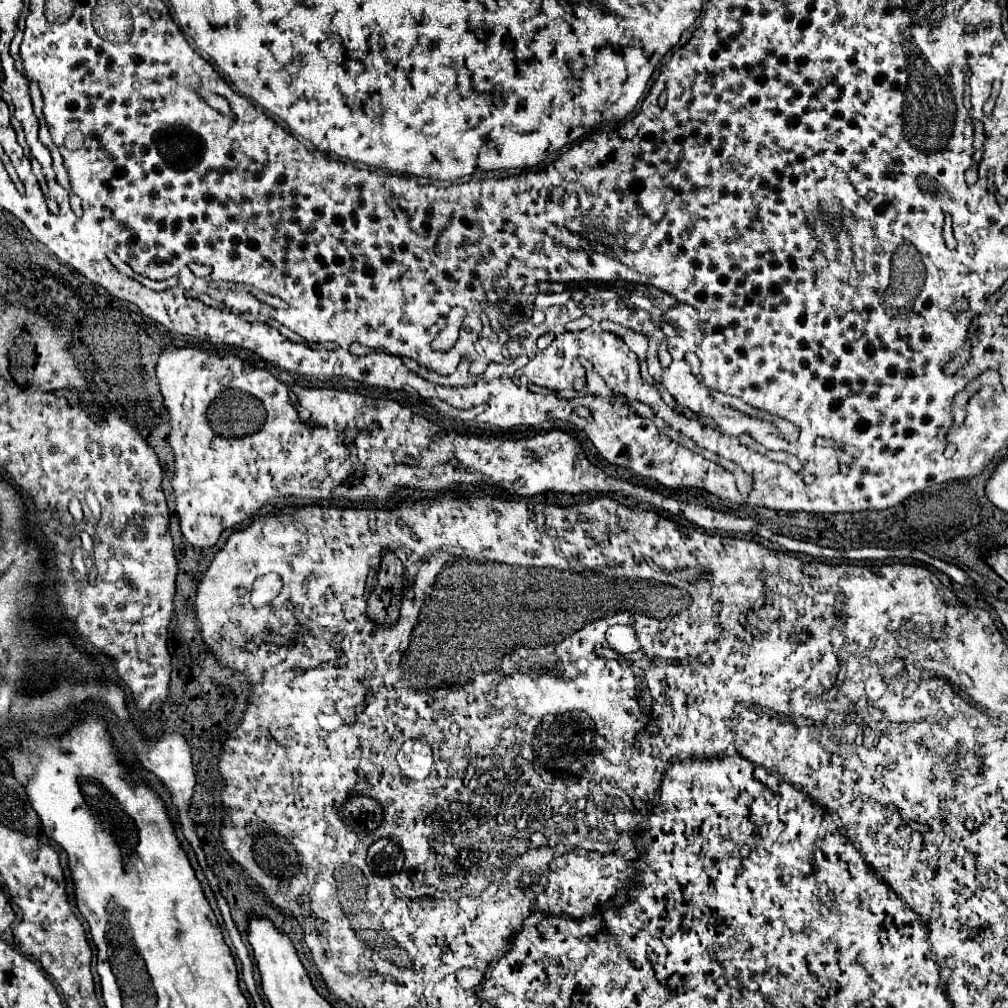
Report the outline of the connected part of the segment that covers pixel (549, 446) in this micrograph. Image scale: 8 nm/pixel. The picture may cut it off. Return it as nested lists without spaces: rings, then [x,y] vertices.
[[[168,347],[160,355],[156,365],[156,375],[160,381],[160,391],[164,395],[164,405],[172,419],[170,445],[176,455],[176,475],[172,481],[176,491],[176,513],[180,517],[182,535],[194,547],[204,547],[204,549],[214,547],[224,529],[242,525],[248,517],[256,515],[262,505],[274,503],[280,497],[292,495],[304,499],[334,499],[334,497],[386,499],[396,487],[440,491],[462,485],[478,485],[478,487],[492,485],[514,493],[522,489],[522,497],[534,497],[546,491],[558,491],[558,493],[566,491],[574,495],[622,493],[638,501],[646,501],[656,509],[668,511],[672,515],[680,515],[706,531],[718,529],[718,531],[750,533],[756,525],[756,521],[750,517],[740,519],[730,513],[712,511],[698,503],[682,503],[672,497],[664,497],[661,493],[645,486],[639,487],[628,481],[612,479],[602,471],[598,471],[584,457],[582,447],[563,430],[553,429],[520,441],[510,441],[510,439],[504,441],[498,437],[466,437],[454,431],[438,429],[438,425],[430,423],[420,415],[414,415],[410,409],[398,405],[392,399],[375,399],[332,388],[298,387],[297,402],[296,395],[289,391],[288,397],[288,387],[280,383],[276,377],[272,377],[268,371],[252,367],[240,357],[230,355],[228,359],[232,371],[224,373],[224,367],[228,365],[226,357],[206,355],[192,347],[184,347],[184,349]]]

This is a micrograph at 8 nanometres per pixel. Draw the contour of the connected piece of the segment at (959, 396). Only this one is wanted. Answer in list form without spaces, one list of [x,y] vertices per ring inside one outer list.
[[[987,370],[987,377],[985,378],[976,378],[974,381],[967,384],[965,389],[962,392],[959,392],[955,395],[952,403],[952,412],[953,420],[956,426],[963,423],[966,417],[966,403],[968,403],[970,397],[980,389],[984,384],[988,386],[993,386],[994,389],[998,392],[1003,391],[1003,385],[995,384],[996,377],[994,376],[993,371]]]

